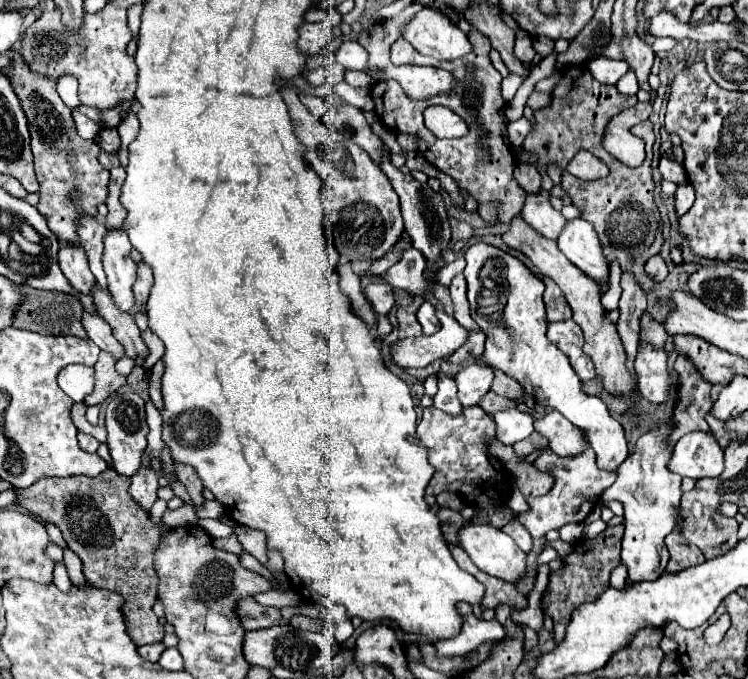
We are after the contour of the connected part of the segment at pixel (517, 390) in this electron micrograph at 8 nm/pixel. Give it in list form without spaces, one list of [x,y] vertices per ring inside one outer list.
[[[489,366],[489,368],[491,368],[493,374],[495,374],[493,384],[491,384],[491,390],[493,390],[493,392],[497,392],[497,394],[501,394],[501,396],[507,396],[507,398],[523,396],[521,386],[517,386],[517,382],[515,382],[513,378],[509,378],[507,374],[503,374],[501,370],[497,370],[497,368],[493,368],[493,366]]]

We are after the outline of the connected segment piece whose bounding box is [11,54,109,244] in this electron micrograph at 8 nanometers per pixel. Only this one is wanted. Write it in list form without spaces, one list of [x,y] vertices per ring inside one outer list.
[[[15,54],[13,60],[15,76],[13,90],[17,92],[25,116],[29,120],[31,130],[31,148],[35,156],[35,174],[39,180],[39,204],[37,210],[47,216],[51,232],[65,244],[79,244],[77,238],[77,218],[81,214],[97,216],[97,204],[105,202],[107,184],[109,184],[109,170],[105,170],[97,156],[101,151],[94,140],[83,140],[77,136],[71,108],[57,94],[57,82],[45,76],[33,74],[23,62],[21,56]]]

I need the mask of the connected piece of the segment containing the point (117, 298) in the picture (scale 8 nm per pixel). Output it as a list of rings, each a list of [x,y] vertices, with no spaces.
[[[109,230],[105,236],[105,252],[103,252],[103,270],[107,274],[107,284],[109,284],[109,292],[113,296],[115,306],[121,312],[129,312],[135,306],[135,296],[133,296],[133,282],[135,282],[135,272],[137,272],[137,264],[131,260],[131,242],[125,236],[125,230]]]

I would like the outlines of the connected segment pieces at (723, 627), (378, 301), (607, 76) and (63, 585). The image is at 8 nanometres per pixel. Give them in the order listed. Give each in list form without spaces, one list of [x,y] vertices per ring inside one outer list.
[[[719,616],[719,620],[717,622],[713,622],[711,626],[707,626],[707,630],[705,630],[705,642],[707,644],[717,644],[717,642],[721,642],[721,638],[725,636],[725,632],[729,630],[729,626],[731,626],[731,618],[729,616]]]
[[[369,282],[365,286],[365,296],[371,300],[371,304],[373,304],[377,314],[387,314],[395,304],[395,296],[393,296],[393,286],[391,284]]]
[[[597,56],[589,60],[589,72],[605,84],[617,84],[619,78],[623,78],[629,70],[629,66],[623,60],[609,60],[605,56]]]
[[[55,562],[53,584],[55,584],[59,590],[69,590],[69,588],[71,588],[71,580],[69,580],[69,576],[67,576],[67,570],[65,570],[65,564],[63,564],[63,562]]]

